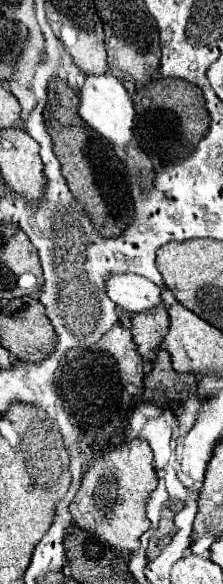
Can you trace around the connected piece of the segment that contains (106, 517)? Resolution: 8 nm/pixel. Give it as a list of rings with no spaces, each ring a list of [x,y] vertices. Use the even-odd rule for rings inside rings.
[[[132,440],[130,444],[106,450],[86,466],[82,486],[70,504],[70,514],[84,532],[96,536],[102,544],[132,554],[140,548],[140,536],[150,528],[146,504],[156,486],[158,476],[152,466],[150,446],[142,440]]]

